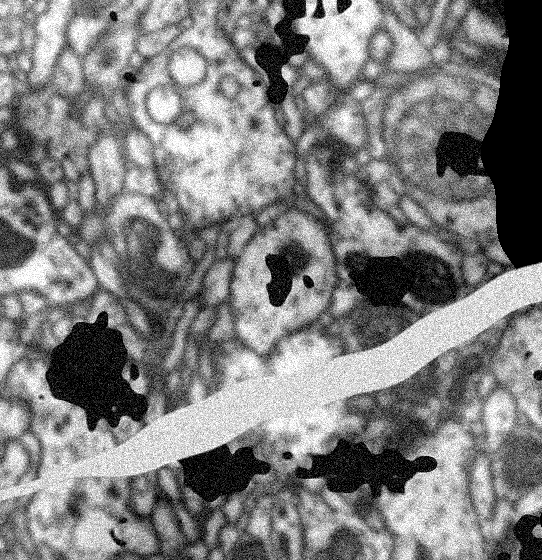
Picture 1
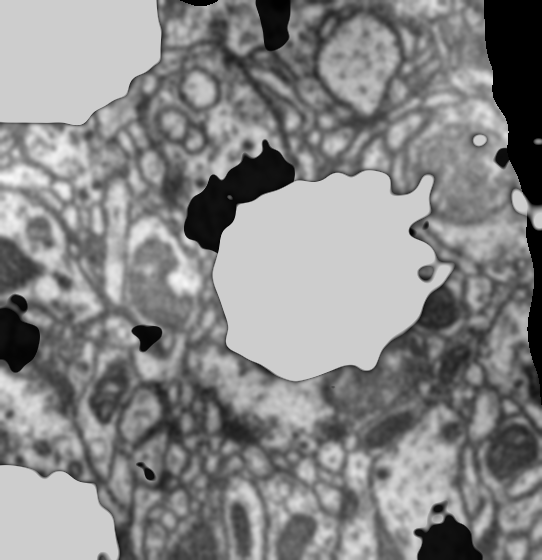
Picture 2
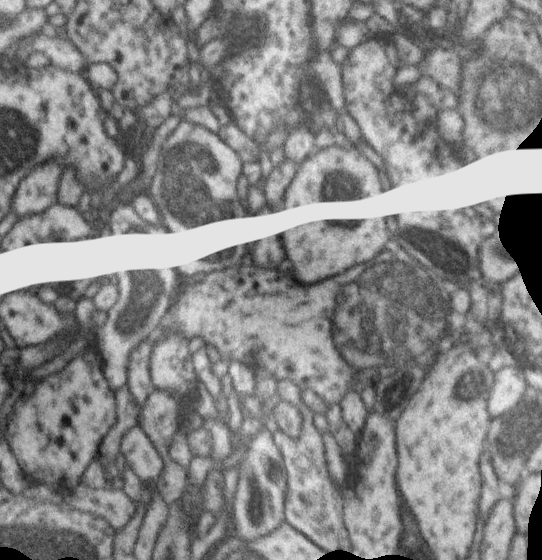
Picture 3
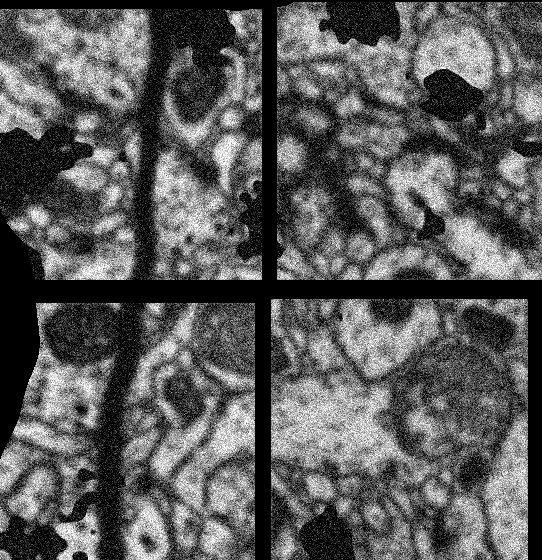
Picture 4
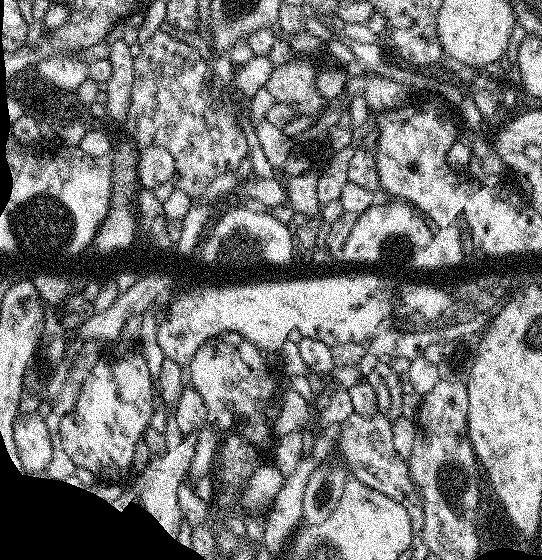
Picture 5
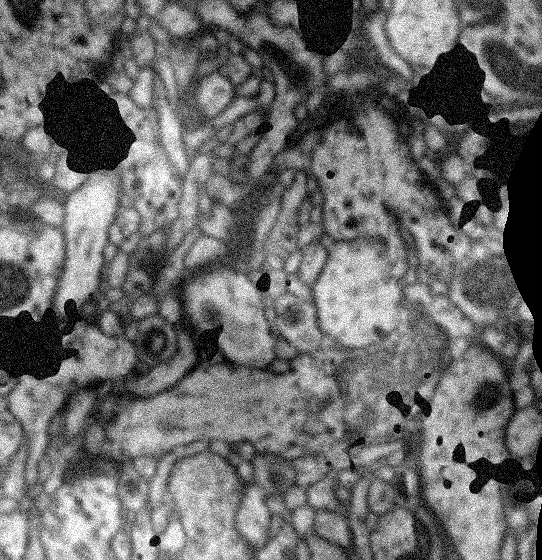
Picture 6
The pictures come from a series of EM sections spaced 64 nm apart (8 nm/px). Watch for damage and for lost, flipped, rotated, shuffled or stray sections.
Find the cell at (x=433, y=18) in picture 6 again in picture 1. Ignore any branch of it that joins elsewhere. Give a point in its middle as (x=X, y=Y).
(x=333, y=22)

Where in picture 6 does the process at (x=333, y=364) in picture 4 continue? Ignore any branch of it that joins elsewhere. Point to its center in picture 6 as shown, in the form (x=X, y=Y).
(x=297, y=322)

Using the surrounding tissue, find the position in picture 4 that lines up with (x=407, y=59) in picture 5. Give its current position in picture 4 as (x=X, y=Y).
(x=395, y=101)

